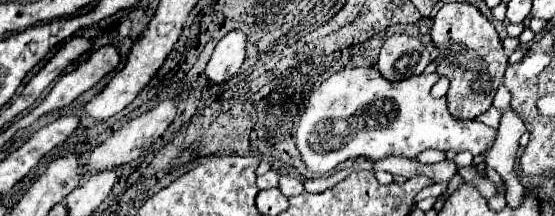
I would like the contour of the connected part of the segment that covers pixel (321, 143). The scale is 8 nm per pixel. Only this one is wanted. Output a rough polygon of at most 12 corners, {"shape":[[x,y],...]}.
{"shape":[[374,67],[310,95],[296,147],[312,173],[424,149],[484,153],[496,131]]}

